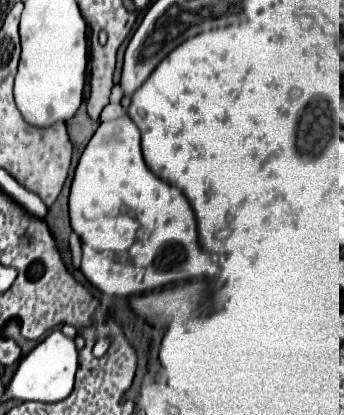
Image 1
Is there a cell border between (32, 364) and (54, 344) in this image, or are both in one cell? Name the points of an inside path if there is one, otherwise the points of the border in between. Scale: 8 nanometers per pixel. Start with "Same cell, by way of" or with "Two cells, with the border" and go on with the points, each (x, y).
Same cell, by way of (45, 357)

